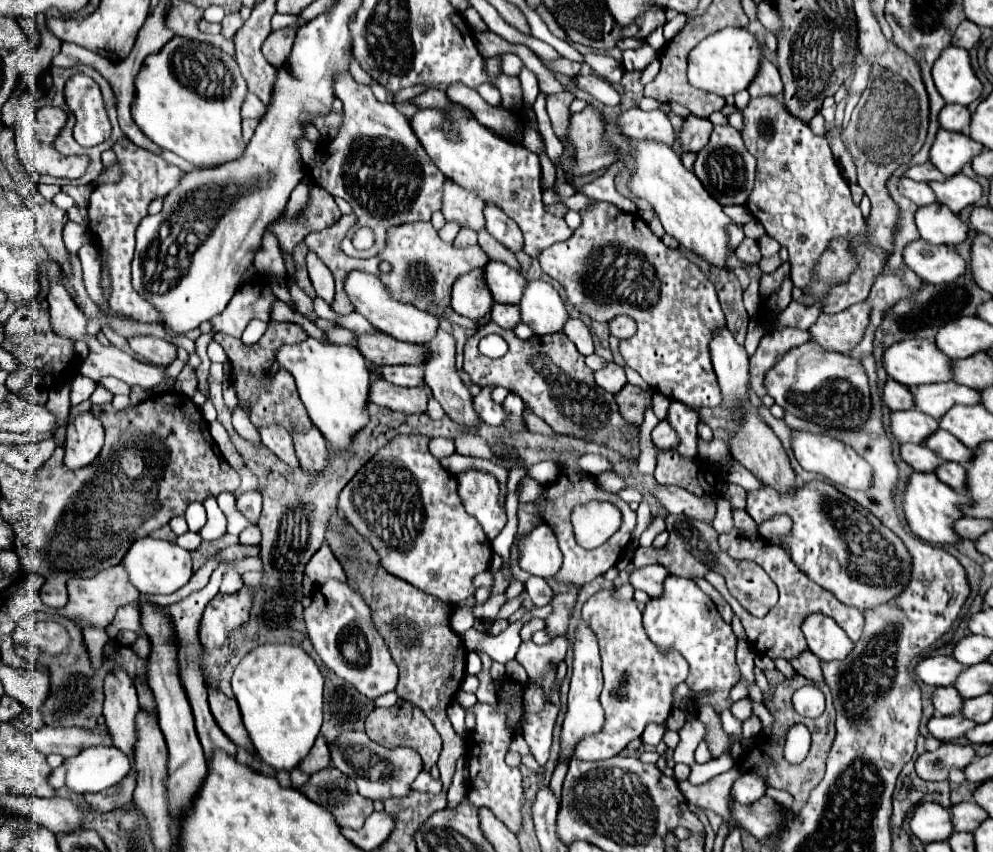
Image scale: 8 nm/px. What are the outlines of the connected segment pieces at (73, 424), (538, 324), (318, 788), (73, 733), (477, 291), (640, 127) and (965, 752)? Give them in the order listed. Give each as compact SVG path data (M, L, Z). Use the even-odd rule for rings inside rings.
M85 412L67 424L65 442L65 466L69 470L79 470L91 464L103 448L103 426L101 422Z
M527 280L521 302L521 320L537 334L561 332L565 320L569 318L559 292L545 280Z
M331 766L315 772L299 790L329 810L339 826L361 828L365 818L373 812L373 802L357 792L355 782Z
M43 726L37 732L33 732L33 746L37 752L49 756L59 754L63 758L75 756L79 750L95 744L111 746L111 738L107 730L101 726L95 732L85 732L81 728L49 728Z
M481 268L463 274L453 284L453 296L451 296L451 308L471 320L483 318L491 310L493 298L491 292L485 286Z
M639 108L619 112L617 126L627 136L633 136L633 138L657 138L657 140L661 140L661 142L665 142L669 146L671 146L671 142L675 138L671 122L667 120L665 112L661 112L659 108L651 110L651 112L645 112L645 110L639 110Z
M941 744L933 752L925 752L917 758L915 770L923 780L947 780L949 770L965 768L975 756L971 744Z

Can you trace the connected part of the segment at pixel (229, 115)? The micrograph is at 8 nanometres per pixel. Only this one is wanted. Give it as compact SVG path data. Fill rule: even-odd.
M175 36L171 38L171 42L167 42L159 52L155 54L149 54L135 78L135 98L133 98L133 104L131 104L131 114L133 114L133 120L135 124L141 128L141 132L153 140L157 146L161 146L163 150L171 150L173 154L193 162L193 164L223 164L223 162L229 162L229 160L235 160L243 154L245 150L245 144L241 140L241 116L239 116L239 110L241 110L241 104L243 104L243 98L247 94L247 84L239 72L239 66L235 62L235 58L227 56L225 52L217 50L215 46L211 44L199 44L197 40L189 40L189 38L181 38L181 36Z

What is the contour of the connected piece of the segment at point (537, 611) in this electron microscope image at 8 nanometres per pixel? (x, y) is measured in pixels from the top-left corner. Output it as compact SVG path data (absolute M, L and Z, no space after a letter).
M547 604L544 607L541 608L536 608L534 607L533 609L529 610L527 614L524 615L524 617L521 619L521 622L525 624L525 622L528 622L531 620L531 618L541 618L541 619L546 619L551 613L553 609L551 604Z

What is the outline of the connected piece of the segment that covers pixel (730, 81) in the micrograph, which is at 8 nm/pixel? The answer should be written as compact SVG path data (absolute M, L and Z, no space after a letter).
M723 28L711 36L707 36L703 42L699 42L689 52L689 68L687 78L695 88L719 94L719 96L733 96L739 90L745 90L749 82L755 78L759 70L759 60L763 52L759 42L753 34L749 34L745 28Z

